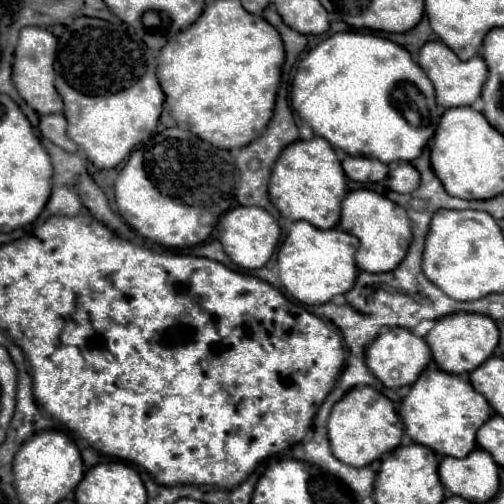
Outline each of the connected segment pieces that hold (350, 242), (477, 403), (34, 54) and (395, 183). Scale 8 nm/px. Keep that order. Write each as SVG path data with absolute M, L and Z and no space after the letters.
M297 221L289 229L285 241L277 251L277 269L279 279L287 293L299 299L305 305L323 305L339 293L347 293L357 277L355 265L357 237L341 229L319 231L307 221Z
M425 369L401 401L399 417L405 433L419 445L433 449L439 455L465 457L475 447L477 429L489 419L491 407L487 399L477 393L469 381L459 375L449 375L441 369Z
M25 27L19 33L19 43L15 49L15 59L13 59L13 81L17 87L17 93L21 99L27 101L29 107L33 107L37 113L47 115L47 113L61 113L63 111L63 101L59 93L55 91L55 49L57 49L57 39L53 33L49 33L43 27Z
M395 163L389 167L387 185L397 193L411 193L419 185L417 169L411 163Z

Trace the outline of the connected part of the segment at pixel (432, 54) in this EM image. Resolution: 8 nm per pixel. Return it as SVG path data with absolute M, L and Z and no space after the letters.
M427 41L417 55L417 63L419 67L429 75L433 87L435 87L435 97L437 103L441 107L459 107L459 105L471 105L479 95L481 95L481 87L485 83L485 75L487 75L487 67L485 61L475 55L469 61L461 61L457 59L457 55L453 55L453 51L449 51L449 47L445 47L445 43L441 41Z

